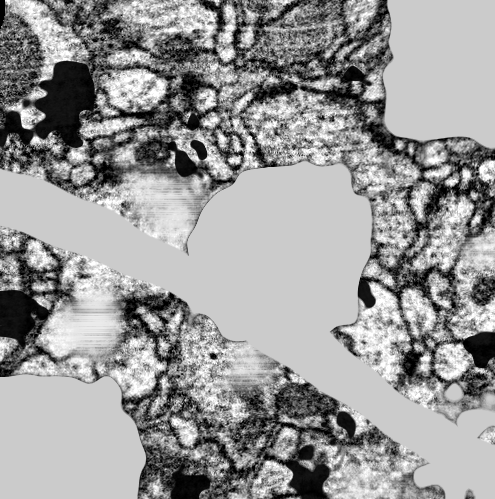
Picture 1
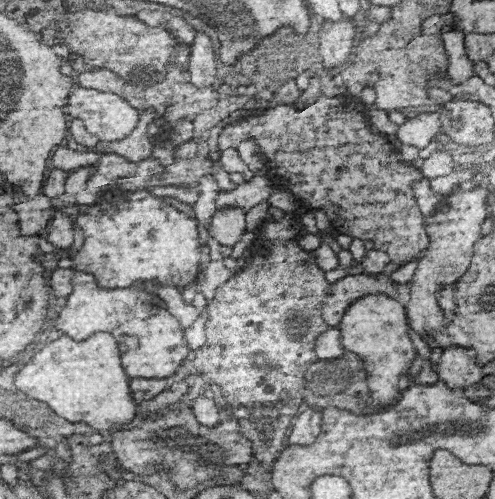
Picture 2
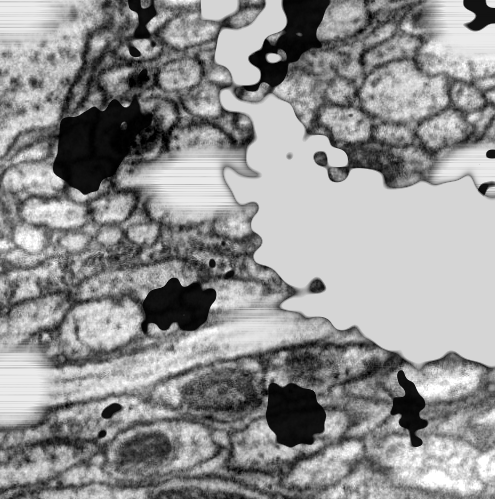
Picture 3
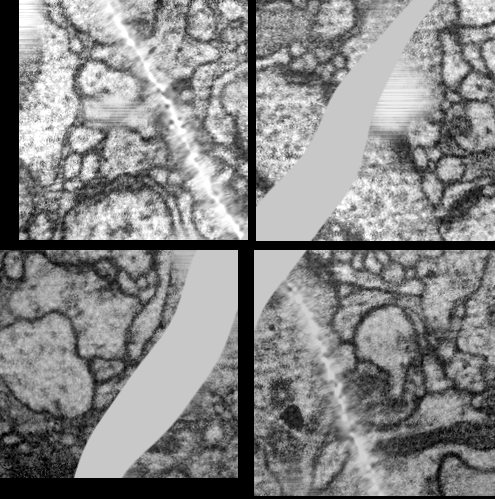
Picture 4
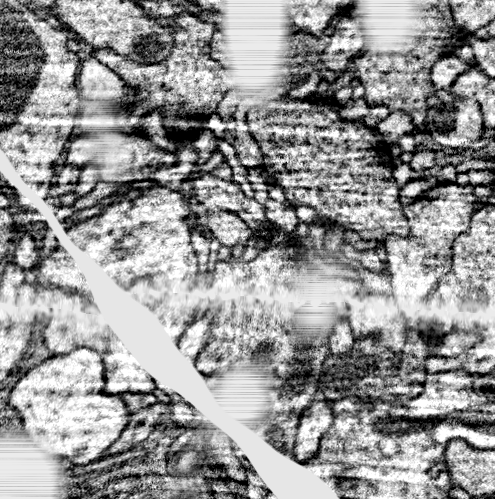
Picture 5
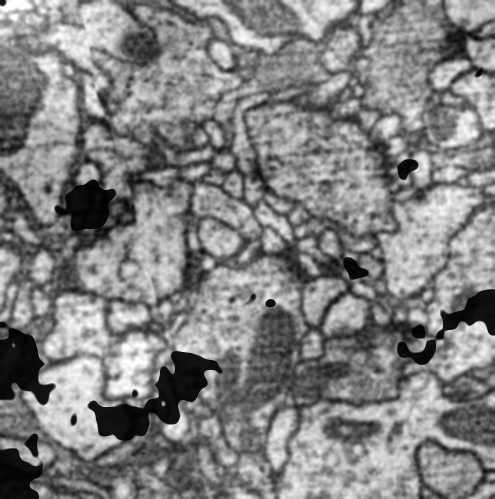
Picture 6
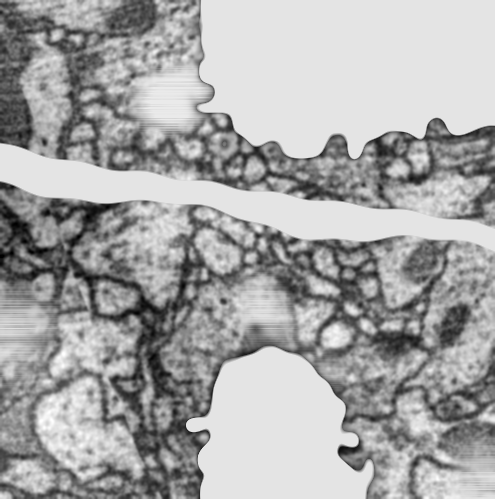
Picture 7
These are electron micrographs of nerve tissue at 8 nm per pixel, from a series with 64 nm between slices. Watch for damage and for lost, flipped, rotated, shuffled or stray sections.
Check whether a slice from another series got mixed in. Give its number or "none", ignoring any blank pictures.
3

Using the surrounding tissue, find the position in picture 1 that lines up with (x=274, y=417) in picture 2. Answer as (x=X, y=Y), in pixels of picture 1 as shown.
(x=251, y=438)

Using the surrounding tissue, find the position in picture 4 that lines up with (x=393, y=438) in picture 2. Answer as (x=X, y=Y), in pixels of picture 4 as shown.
(x=403, y=447)

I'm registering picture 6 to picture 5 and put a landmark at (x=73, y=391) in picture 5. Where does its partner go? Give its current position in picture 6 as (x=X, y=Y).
(x=78, y=391)

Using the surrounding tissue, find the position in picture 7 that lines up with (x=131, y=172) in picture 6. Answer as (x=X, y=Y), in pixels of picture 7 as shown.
(x=132, y=151)

